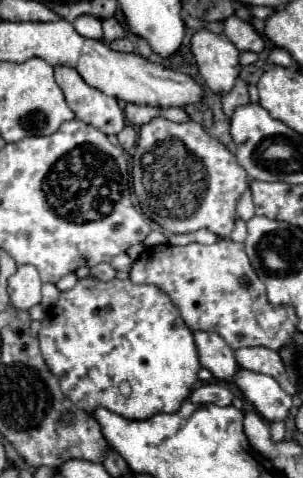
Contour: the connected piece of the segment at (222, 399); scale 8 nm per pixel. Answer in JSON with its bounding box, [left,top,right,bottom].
[189,382,233,406]

